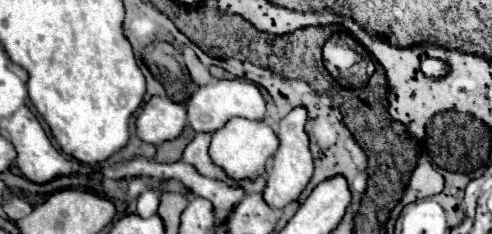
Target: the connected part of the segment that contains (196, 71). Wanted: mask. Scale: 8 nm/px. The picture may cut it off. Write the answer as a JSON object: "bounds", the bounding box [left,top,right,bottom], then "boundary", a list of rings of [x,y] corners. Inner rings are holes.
{"bounds":[182,48,212,84],"boundary":[[[184,48],[182,50],[182,56],[184,56],[184,64],[186,64],[186,68],[188,68],[188,72],[190,72],[190,76],[192,76],[192,80],[196,82],[196,84],[208,84],[210,80],[212,80],[212,74],[208,72],[208,68],[198,60],[198,56],[194,54],[194,50],[192,48]]]}

